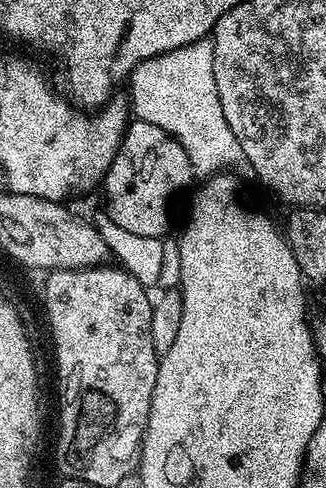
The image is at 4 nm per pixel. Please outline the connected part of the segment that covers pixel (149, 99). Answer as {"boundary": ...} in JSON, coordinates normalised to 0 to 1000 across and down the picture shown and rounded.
{"boundary":[[[650,80],[601,82],[574,94],[549,94],[549,102],[503,107],[439,125],[411,148],[396,150],[393,180],[390,205],[402,215],[405,236],[439,250],[463,250],[463,258],[488,258],[488,266],[512,266],[512,275],[543,285],[586,332],[595,363],[663,361],[693,348],[715,348],[727,334],[736,338],[748,330],[745,307],[721,275],[709,275],[696,242],[684,242],[684,217],[672,209],[672,184],[660,176]]]}

